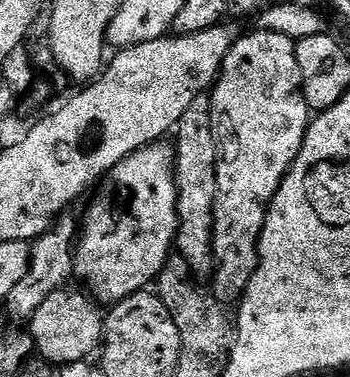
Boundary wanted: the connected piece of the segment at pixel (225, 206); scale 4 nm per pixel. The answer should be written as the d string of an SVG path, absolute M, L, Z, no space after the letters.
M257 29L251 31L251 35L243 34L234 40L232 49L226 54L226 59L222 63L222 69L218 72L218 78L209 92L212 133L216 137L216 149L218 150L218 160L216 161L216 185L218 186L218 192L216 193L214 228L212 229L212 245L214 246L214 269L212 272L214 287L212 286L212 294L223 305L237 304L248 289L248 285L256 273L258 268L258 246L260 245L260 237L264 229L264 221L268 217L270 206L280 189L280 185L284 181L284 177L290 171L290 166L294 164L300 149L304 145L304 137L310 127L312 118L311 109L307 105L306 98L302 92L302 74L300 73L300 61L296 61L295 40L289 39L287 35L272 33L271 31L259 31Z

